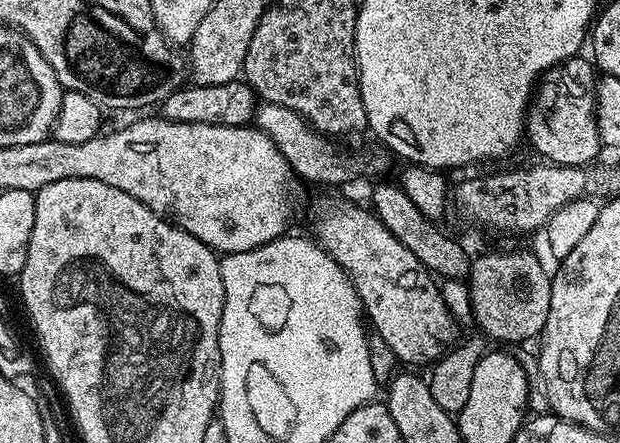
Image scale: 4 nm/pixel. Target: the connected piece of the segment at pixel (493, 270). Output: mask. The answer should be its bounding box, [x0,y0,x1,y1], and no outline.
[467,250,552,344]

